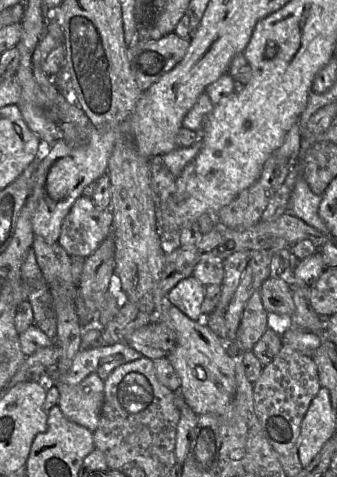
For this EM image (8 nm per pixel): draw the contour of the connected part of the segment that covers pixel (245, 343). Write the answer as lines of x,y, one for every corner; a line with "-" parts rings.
254,291
247,301
234,342
244,351
252,350
263,336
267,325
268,312
265,310
260,291

